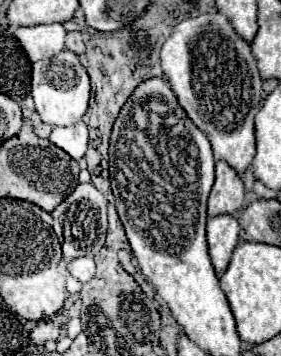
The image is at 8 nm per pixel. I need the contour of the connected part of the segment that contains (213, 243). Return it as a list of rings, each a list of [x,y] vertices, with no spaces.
[[[218,215],[212,217],[206,225],[206,241],[208,241],[208,255],[214,265],[216,275],[220,277],[232,257],[232,251],[238,243],[240,225],[232,215]]]

